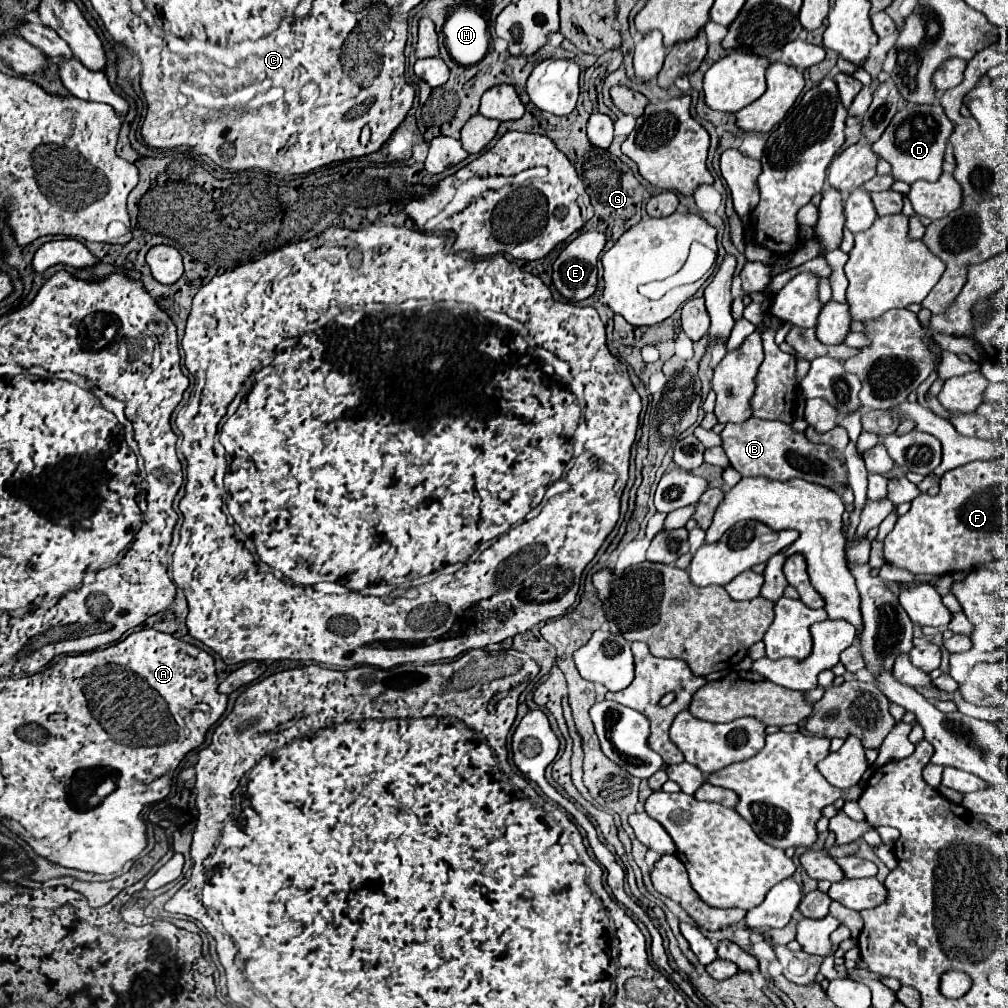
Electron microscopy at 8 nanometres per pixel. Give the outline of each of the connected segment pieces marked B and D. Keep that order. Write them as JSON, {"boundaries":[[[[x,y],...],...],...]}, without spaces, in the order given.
{"boundaries":[[[[751,418],[741,424],[729,422],[721,432],[721,440],[731,466],[741,476],[763,476],[769,480],[803,478],[831,490],[837,490],[837,484],[847,484],[847,470],[839,460],[829,456],[831,448],[825,444],[811,444],[805,434],[793,432],[791,426],[785,422],[771,422],[761,418]]],[[[911,104],[895,112],[891,124],[873,144],[873,152],[885,158],[893,166],[891,174],[895,180],[903,180],[907,184],[915,180],[935,182],[941,176],[943,154],[951,134],[953,134],[953,122],[945,116],[939,104]]]]}

